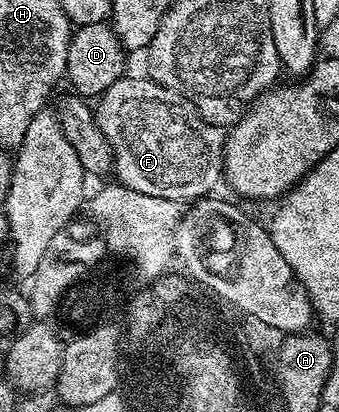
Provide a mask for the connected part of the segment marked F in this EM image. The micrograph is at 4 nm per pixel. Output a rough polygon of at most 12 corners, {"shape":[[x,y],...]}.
{"shape":[[125,74],[95,121],[129,190],[202,200],[224,129],[179,92]]}

